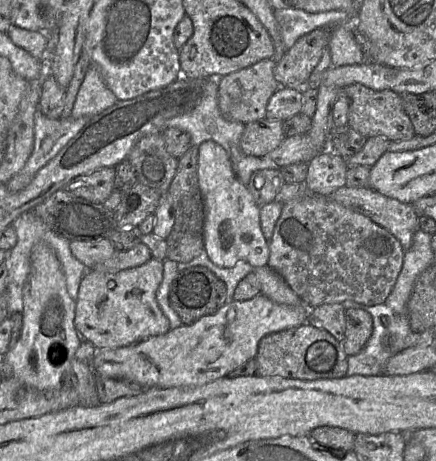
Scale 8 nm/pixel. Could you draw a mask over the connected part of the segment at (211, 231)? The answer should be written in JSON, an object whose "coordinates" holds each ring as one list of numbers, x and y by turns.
{"coordinates":[[207,140,198,146,198,183,204,202,203,240,204,250,210,260,219,267,230,268,238,261,248,262,253,268,266,266,269,260,269,241,265,239,260,225,260,206,249,188,241,183,233,172,224,148]]}

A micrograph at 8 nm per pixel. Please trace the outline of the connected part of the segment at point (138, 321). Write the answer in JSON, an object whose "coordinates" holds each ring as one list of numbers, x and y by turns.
{"coordinates":[[153,257,141,266,117,273,88,269,80,282,75,302,74,323,81,338,96,349,115,349,167,333,171,329,169,320,156,300,162,278,163,261]]}

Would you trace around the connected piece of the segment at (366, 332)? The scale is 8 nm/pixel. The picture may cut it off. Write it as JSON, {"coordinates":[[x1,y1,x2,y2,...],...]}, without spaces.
{"coordinates":[[361,308,345,310,345,338,342,347,347,356,359,354,372,332,373,320,367,311]]}

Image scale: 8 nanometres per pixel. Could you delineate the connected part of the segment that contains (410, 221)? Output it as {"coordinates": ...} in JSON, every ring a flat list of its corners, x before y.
{"coordinates":[[347,185,337,189,328,197,355,212,365,215,385,228,399,240,404,250,410,248,413,235,419,228,419,214,411,204,405,204,394,198,387,197,369,187,358,188,348,187]]}

